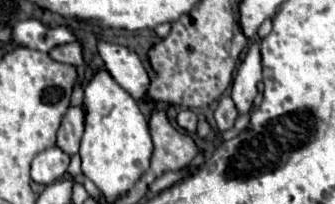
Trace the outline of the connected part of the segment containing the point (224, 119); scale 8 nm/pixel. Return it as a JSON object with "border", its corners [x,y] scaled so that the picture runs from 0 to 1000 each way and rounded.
{"border":[[[660,475],[648,534],[642,534],[642,603],[654,623],[654,642],[678,642],[696,623],[707,583],[707,554],[701,554],[701,505],[684,485],[684,475]]]}

